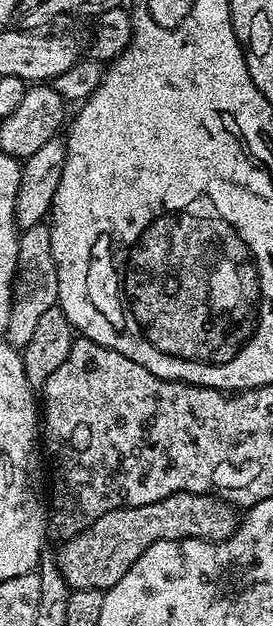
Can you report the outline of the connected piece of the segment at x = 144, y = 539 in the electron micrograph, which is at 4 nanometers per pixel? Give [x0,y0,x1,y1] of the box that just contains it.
[58,492,240,592]

